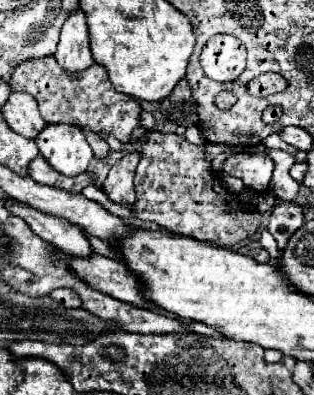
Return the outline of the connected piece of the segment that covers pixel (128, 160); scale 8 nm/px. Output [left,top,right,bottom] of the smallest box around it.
[102,152,140,208]

